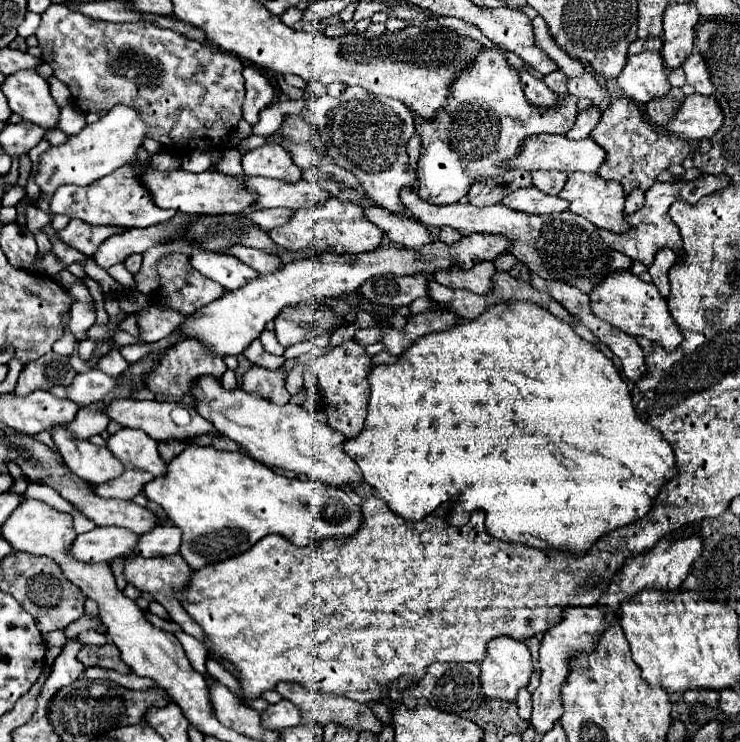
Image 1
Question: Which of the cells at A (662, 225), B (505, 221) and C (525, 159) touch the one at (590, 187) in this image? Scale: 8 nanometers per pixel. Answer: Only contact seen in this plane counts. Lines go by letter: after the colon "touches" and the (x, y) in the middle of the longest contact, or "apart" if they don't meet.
A: touches (614, 231)
B: touches (583, 217)
C: touches (583, 172)

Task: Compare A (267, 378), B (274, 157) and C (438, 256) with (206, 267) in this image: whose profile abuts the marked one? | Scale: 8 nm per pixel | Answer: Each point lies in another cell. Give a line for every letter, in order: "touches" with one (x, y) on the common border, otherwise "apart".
A: apart
B: apart
C: touches (242, 285)

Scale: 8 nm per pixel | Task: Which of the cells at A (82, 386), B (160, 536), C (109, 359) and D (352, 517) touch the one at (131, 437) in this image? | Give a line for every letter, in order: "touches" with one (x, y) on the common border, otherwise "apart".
A: apart
B: apart
C: apart
D: touches (163, 474)

